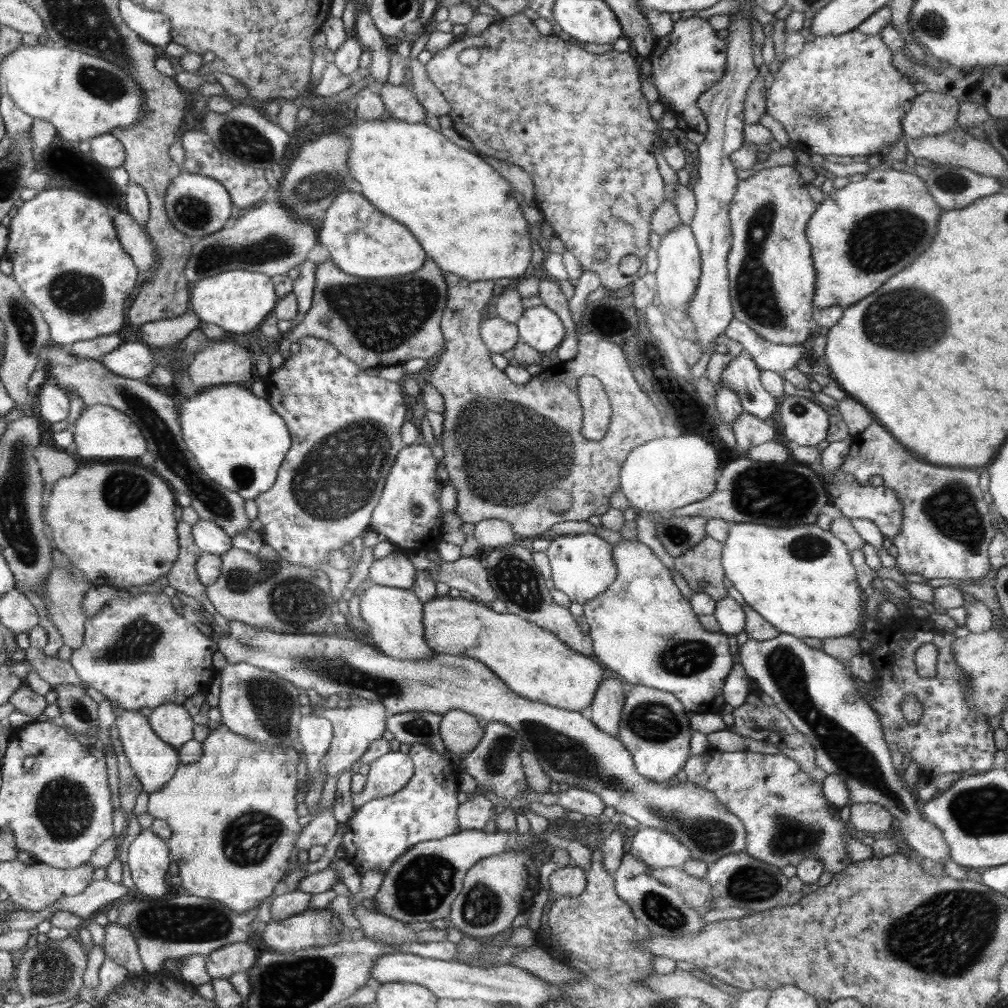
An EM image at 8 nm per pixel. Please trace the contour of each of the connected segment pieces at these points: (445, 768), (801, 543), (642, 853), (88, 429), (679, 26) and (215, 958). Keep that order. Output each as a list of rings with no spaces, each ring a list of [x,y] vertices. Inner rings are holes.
[[[420,743],[411,745],[409,755],[414,772],[406,786],[390,796],[365,802],[346,823],[348,832],[344,834],[342,846],[348,861],[361,874],[374,869],[386,872],[412,846],[440,840],[460,831],[456,817],[461,804],[456,799],[459,793],[458,764],[452,764],[440,753]]]
[[[729,523],[729,533],[723,543],[721,557],[725,575],[742,594],[745,603],[780,633],[823,640],[850,636],[859,628],[863,606],[851,552],[836,535],[823,530],[816,523],[795,527]]]
[[[638,826],[632,833],[632,853],[647,866],[681,866],[691,858],[690,851],[674,836],[658,829]]]
[[[86,406],[70,430],[74,430],[76,454],[80,454],[86,460],[98,462],[110,458],[140,458],[147,451],[147,442],[136,423],[112,406]]]
[[[692,13],[686,14],[684,18],[674,23],[673,30],[668,35],[657,38],[656,44],[648,56],[650,66],[652,66],[652,82],[656,85],[660,98],[670,100],[670,105],[666,109],[674,111],[678,118],[684,118],[687,122],[687,129],[695,130],[703,135],[708,132],[706,117],[698,108],[697,100],[705,90],[708,90],[724,76],[727,61],[726,51],[725,39],[718,37],[717,31],[708,20],[701,16],[694,16]]]
[[[233,942],[213,950],[205,960],[211,978],[230,978],[236,972],[247,972],[256,963],[256,952],[245,942]]]

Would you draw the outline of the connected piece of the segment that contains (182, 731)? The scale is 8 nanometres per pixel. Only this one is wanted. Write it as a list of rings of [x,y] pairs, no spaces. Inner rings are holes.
[[[166,703],[147,716],[154,734],[175,749],[192,739],[194,720],[183,705]]]

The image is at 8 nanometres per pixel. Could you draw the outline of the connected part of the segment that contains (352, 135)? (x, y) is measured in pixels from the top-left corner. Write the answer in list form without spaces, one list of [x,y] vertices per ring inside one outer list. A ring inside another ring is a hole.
[[[387,115],[385,118],[378,120],[364,120],[357,118],[354,125],[347,129],[348,140],[350,140],[351,149],[347,165],[351,175],[356,182],[360,183],[362,193],[380,212],[402,222],[408,230],[414,234],[414,238],[420,242],[420,246],[424,248],[424,252],[440,266],[444,273],[452,273],[460,278],[476,282],[476,281],[494,281],[497,278],[516,278],[520,274],[524,274],[530,267],[532,260],[532,247],[530,237],[530,224],[524,220],[522,212],[518,210],[519,196],[510,188],[510,184],[504,180],[490,164],[486,164],[483,156],[478,153],[472,153],[468,150],[457,146],[451,142],[440,131],[432,129],[425,122],[412,124],[400,119],[394,119]]]

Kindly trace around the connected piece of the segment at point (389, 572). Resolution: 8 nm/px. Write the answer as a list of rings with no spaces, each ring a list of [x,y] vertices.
[[[392,552],[372,563],[368,582],[408,590],[414,584],[416,571],[413,562],[406,557],[406,554]]]

